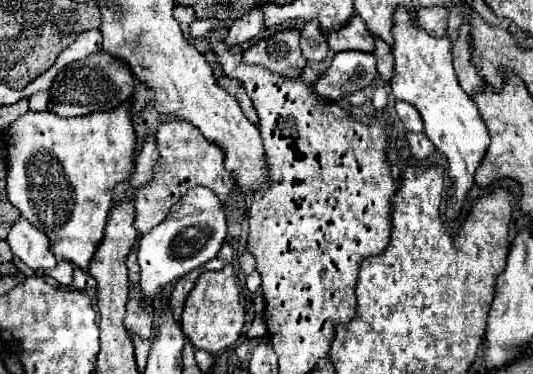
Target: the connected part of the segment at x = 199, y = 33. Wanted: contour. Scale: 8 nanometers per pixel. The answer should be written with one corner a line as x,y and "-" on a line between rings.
195,19
191,25
189,25
189,39
203,39
207,37
213,29
217,29
221,23
219,19

